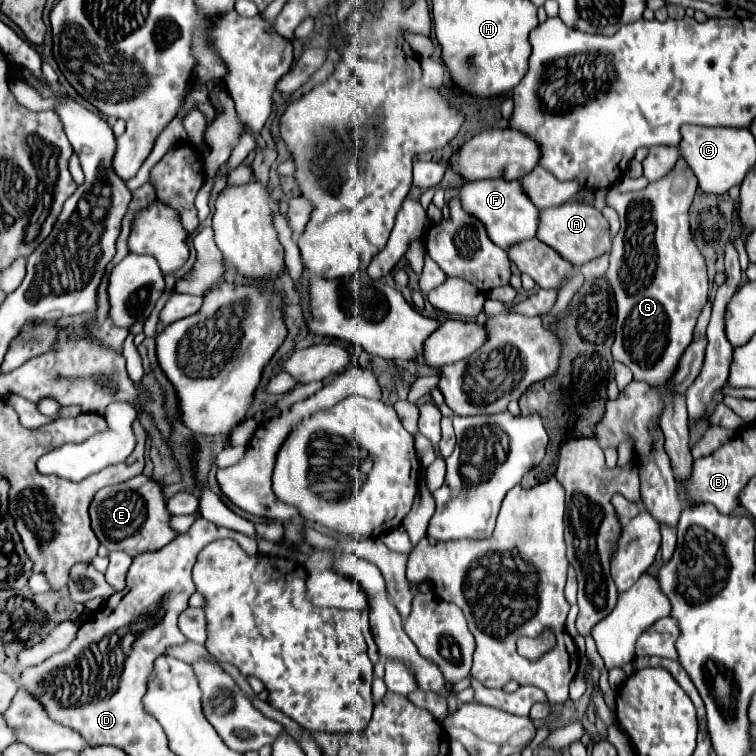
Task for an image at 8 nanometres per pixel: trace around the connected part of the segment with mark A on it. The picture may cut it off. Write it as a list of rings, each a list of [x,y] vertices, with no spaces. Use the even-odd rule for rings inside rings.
[[[566,202],[556,208],[540,210],[536,238],[554,248],[564,260],[572,262],[574,266],[582,266],[584,262],[602,256],[612,246],[608,236],[608,222],[604,220],[604,216],[594,206],[582,202]]]

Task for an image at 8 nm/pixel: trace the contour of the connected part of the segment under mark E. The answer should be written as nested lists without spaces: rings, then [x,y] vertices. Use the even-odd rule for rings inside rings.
[[[144,474],[116,486],[102,488],[90,504],[90,518],[94,534],[98,536],[100,544],[106,546],[110,552],[120,550],[136,556],[140,552],[160,550],[178,536],[178,532],[170,528],[172,514],[166,508],[162,484],[154,478],[146,478]]]

